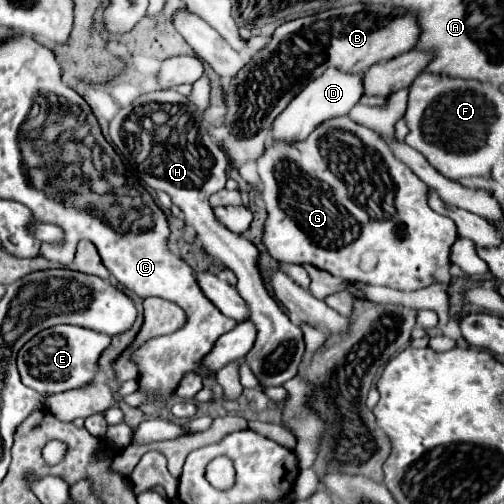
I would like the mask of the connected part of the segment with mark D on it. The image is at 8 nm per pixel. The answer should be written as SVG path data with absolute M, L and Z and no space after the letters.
M329 68L329 72L323 72L317 80L309 82L291 102L289 106L277 116L273 124L273 138L285 140L285 142L295 142L295 140L305 140L317 124L325 122L327 118L347 114L363 96L363 84L361 84L361 74L351 74L351 72L341 72L339 68Z

